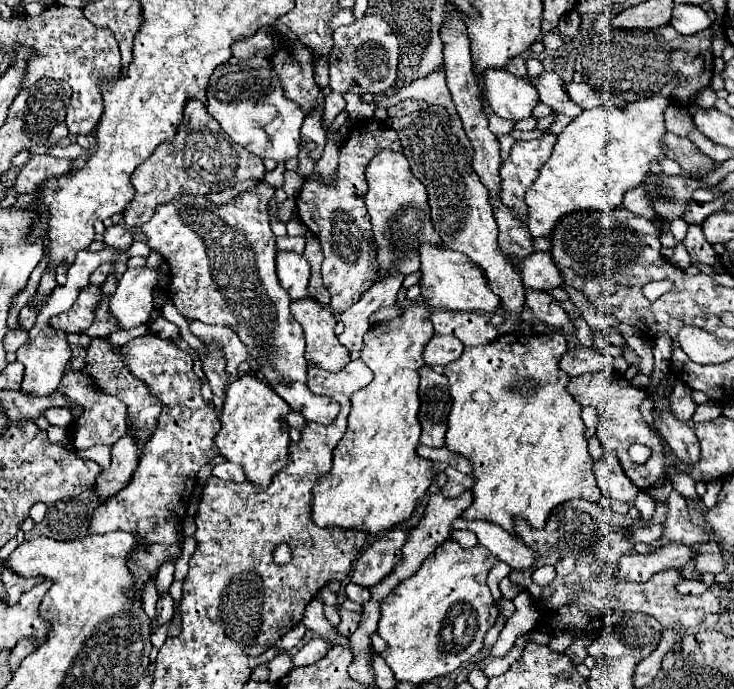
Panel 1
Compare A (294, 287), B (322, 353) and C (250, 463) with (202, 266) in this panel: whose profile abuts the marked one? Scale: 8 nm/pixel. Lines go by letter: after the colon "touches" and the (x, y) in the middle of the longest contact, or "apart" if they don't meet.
A: touches (278, 278)
B: touches (302, 331)
C: touches (278, 394)

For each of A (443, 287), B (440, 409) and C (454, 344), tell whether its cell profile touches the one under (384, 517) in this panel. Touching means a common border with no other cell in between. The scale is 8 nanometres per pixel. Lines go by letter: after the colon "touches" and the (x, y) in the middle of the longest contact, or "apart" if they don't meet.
A: touches (425, 304)
B: touches (419, 404)
C: touches (424, 348)

